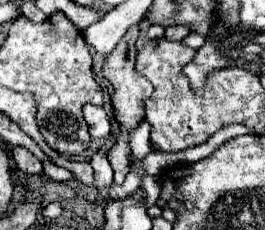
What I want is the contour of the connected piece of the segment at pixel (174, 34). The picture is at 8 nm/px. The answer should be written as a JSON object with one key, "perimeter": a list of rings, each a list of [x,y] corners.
{"perimeter":[[[169,26],[169,28],[165,28],[165,40],[177,40],[177,42],[181,42],[185,36],[189,34],[189,30],[185,28],[185,26]]]}

